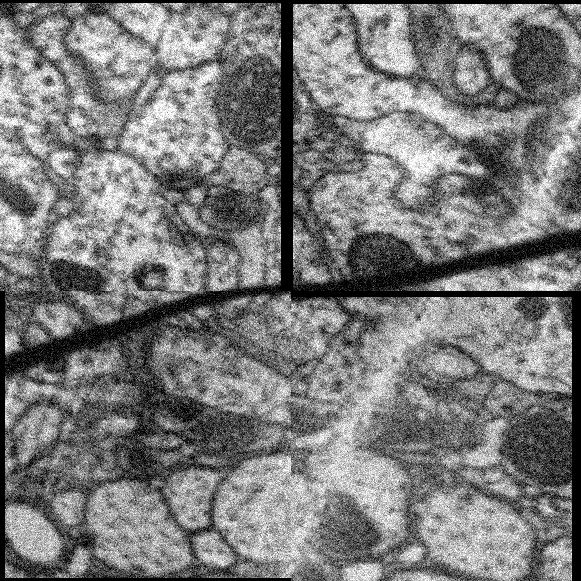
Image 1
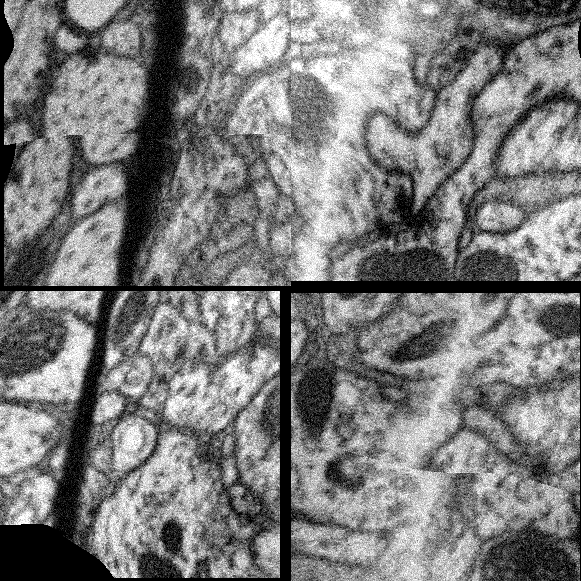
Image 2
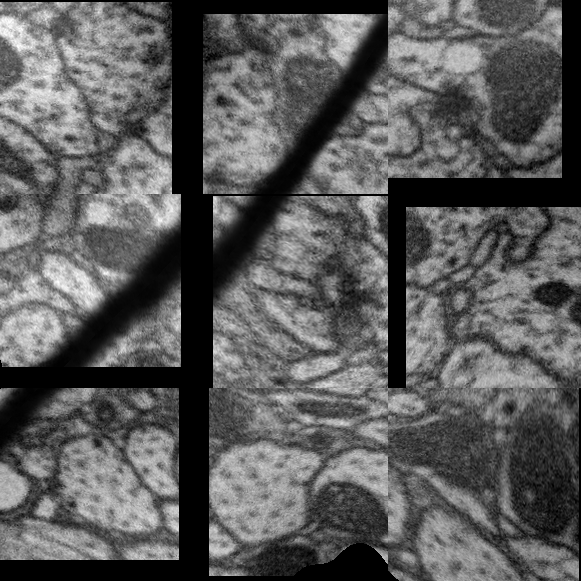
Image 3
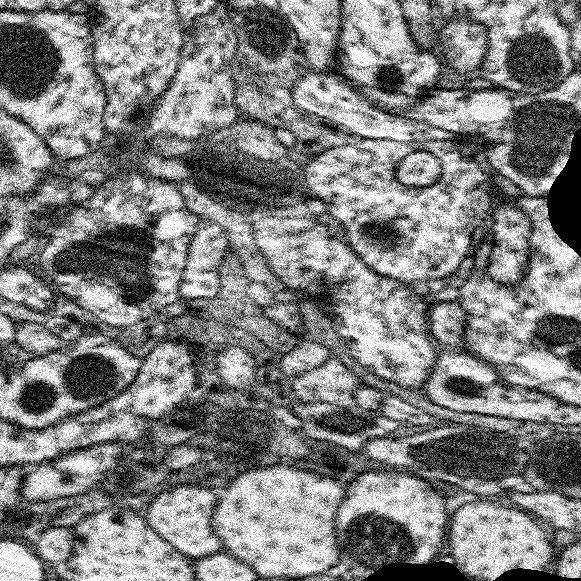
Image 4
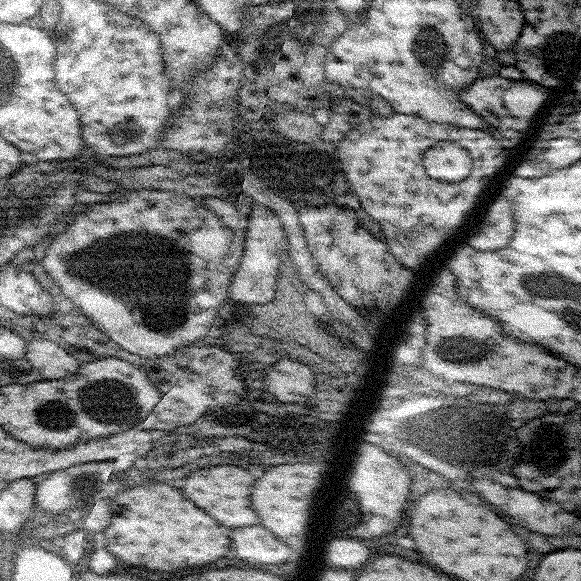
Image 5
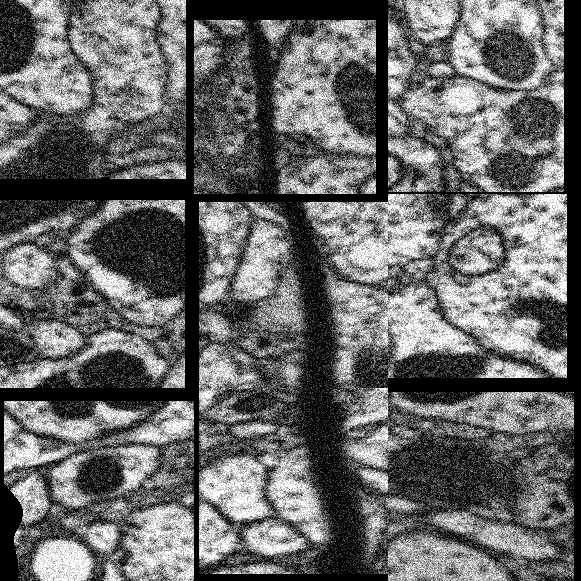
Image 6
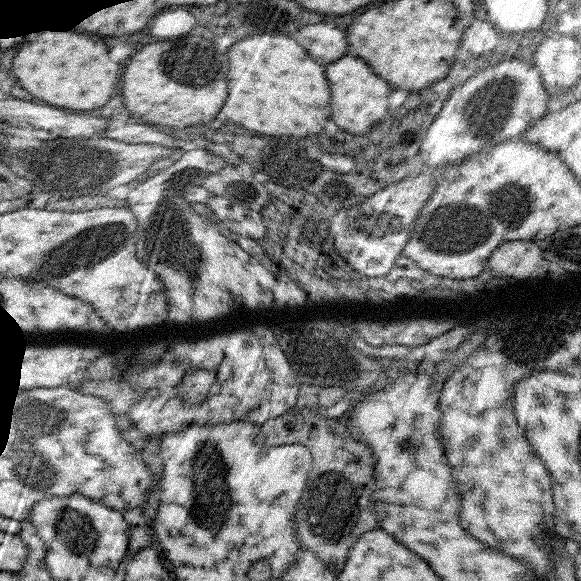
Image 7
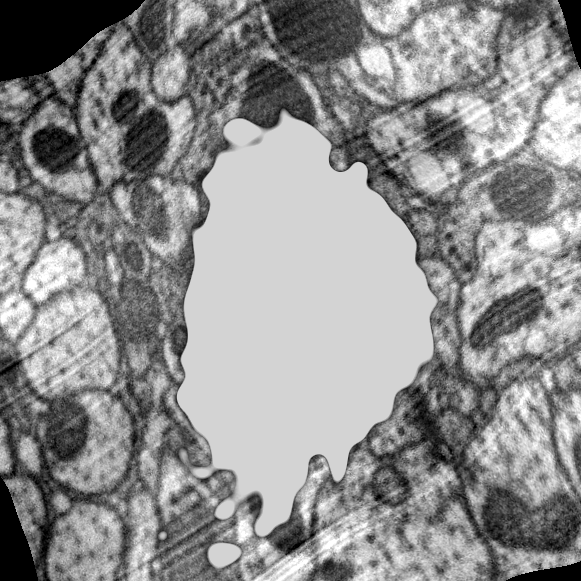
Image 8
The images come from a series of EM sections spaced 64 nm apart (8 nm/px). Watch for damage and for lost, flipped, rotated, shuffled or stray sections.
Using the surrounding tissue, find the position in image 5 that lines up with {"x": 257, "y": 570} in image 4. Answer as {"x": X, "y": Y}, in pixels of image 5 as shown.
{"x": 292, "y": 547}

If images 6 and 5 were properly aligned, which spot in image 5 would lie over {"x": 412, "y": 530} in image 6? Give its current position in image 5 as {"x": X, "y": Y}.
{"x": 442, "y": 489}

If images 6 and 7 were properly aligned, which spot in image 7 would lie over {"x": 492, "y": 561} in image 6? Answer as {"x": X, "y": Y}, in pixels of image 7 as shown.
{"x": 31, "y": 92}

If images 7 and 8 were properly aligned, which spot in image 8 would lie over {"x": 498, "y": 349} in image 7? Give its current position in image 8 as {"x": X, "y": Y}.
{"x": 344, "y": 56}

